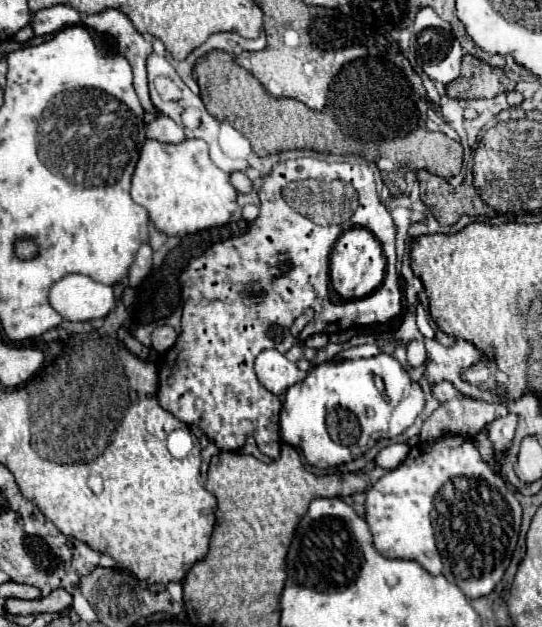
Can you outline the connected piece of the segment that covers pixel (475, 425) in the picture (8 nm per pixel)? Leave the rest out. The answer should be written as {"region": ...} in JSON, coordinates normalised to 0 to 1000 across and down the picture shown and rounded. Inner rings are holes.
{"region":[[[808,609],[797,616],[797,632],[812,638],[812,648],[782,671],[775,702],[779,705],[801,705],[812,702],[823,689],[838,689],[841,695],[878,695],[893,679],[900,679],[911,667],[934,663],[937,651],[930,644],[900,644],[871,635],[856,635],[830,609]]]}

